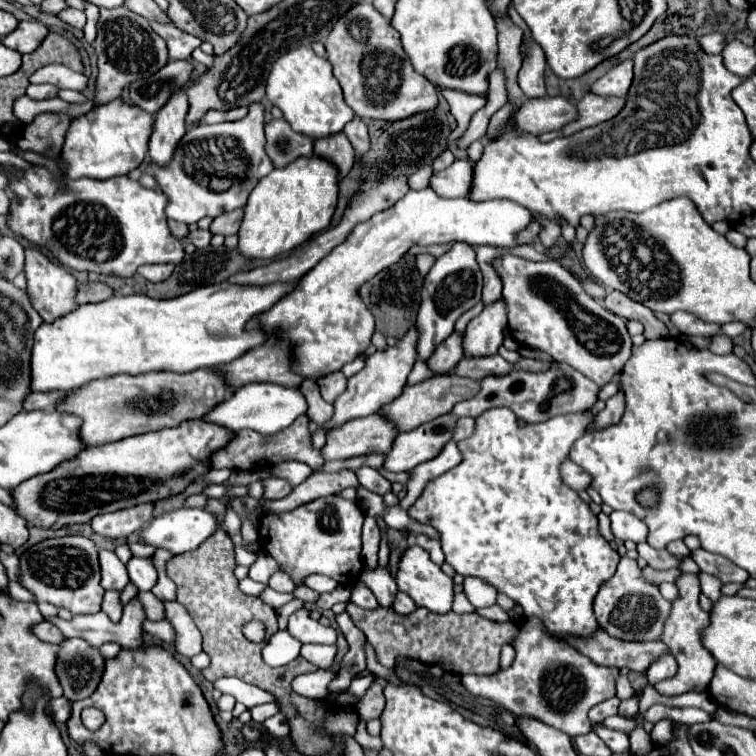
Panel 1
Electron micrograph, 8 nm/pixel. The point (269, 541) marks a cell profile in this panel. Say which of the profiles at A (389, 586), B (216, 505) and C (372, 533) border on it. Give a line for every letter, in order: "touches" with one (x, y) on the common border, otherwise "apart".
A: touches (361, 573)
B: apart
C: touches (361, 541)

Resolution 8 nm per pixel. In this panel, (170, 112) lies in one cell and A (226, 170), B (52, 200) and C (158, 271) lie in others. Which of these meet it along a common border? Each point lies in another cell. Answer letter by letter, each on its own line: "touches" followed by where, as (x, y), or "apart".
A: touches (173, 152)
B: apart
C: apart

